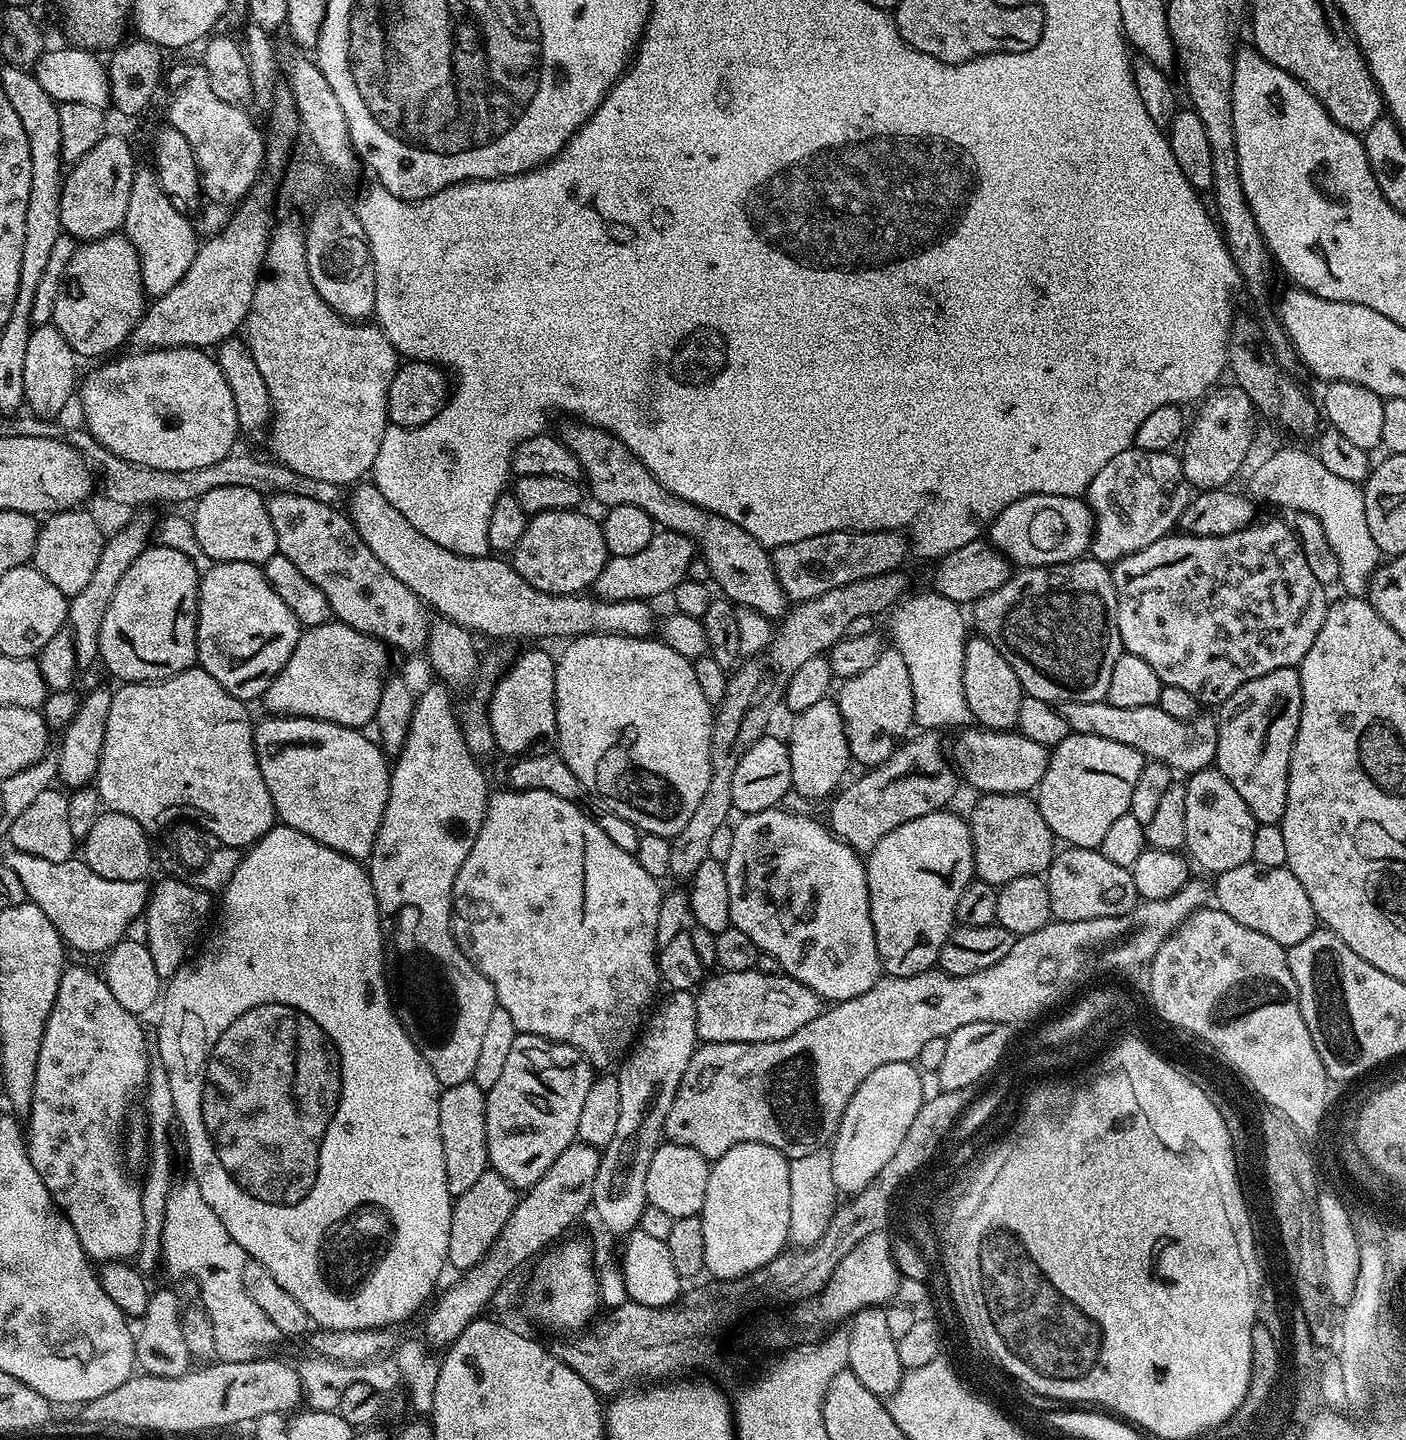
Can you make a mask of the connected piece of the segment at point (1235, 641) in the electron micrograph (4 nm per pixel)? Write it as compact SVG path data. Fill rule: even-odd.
M1286 519L1284 520L1260 520L1248 525L1247 528L1231 532L1225 536L1189 536L1187 534L1169 534L1158 538L1158 542L1150 542L1150 546L1146 546L1142 550L1138 550L1134 554L1130 554L1126 558L1117 560L1111 565L1112 581L1114 582L1114 590L1116 591L1116 617L1118 618L1118 634L1120 635L1120 643L1124 652L1134 654L1138 658L1142 658L1142 662L1150 662L1150 666L1154 666L1154 674L1158 674L1161 685L1169 684L1170 686L1178 686L1182 690L1187 690L1189 694L1194 694L1194 698L1200 701L1201 705L1219 706L1225 700L1230 698L1230 694L1234 694L1234 690L1238 690L1242 686L1246 686L1246 682L1250 682L1254 678L1262 678L1262 674L1270 674L1279 668L1296 668L1306 658L1306 650L1310 650L1310 646L1314 646L1314 638L1318 638L1318 630L1322 630L1322 622L1326 622L1326 614L1328 613L1328 605L1330 596L1327 596L1326 586L1322 582L1318 582L1314 578L1313 571L1310 570L1309 563L1306 562L1306 554L1303 553L1303 546L1296 535L1293 525Z

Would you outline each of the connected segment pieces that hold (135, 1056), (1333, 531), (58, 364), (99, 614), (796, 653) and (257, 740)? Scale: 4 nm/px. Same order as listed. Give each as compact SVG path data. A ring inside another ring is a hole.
M52 1008L42 1034L42 1050L38 1050L38 1070L34 1074L34 1094L32 1105L26 1114L26 1139L30 1162L34 1162L34 1170L38 1170L38 1178L50 1190L52 1199L60 1207L64 1217L74 1226L74 1234L78 1234L78 1242L82 1242L82 1250L93 1262L128 1262L135 1257L142 1246L142 1198L141 1185L136 1184L124 1173L124 1160L120 1157L120 1127L124 1124L124 1115L128 1107L136 1100L136 1095L145 1091L148 1082L148 1062L150 1059L150 1040L144 1037L144 1028L139 1024L137 1013L122 1008Z
M1280 448L1268 456L1248 476L1247 495L1253 501L1265 500L1280 508L1292 508L1293 513L1305 512L1318 518L1326 538L1332 540L1374 540L1366 526L1366 502L1360 484L1346 482L1331 470L1326 470L1315 451L1304 448Z
M49 322L33 327L30 342L26 342L26 358L22 365L22 379L26 386L24 403L31 415L48 421L57 419L56 415L67 406L68 399L71 396L73 399L78 384L76 363L78 357L75 350L70 342L66 342L66 338L62 338L55 324Z
M132 520L121 532L109 535L104 542L102 558L98 558L98 566L90 583L74 594L68 601L67 631L74 638L74 658L77 669L84 670L92 663L100 660L100 635L102 634L102 618L106 618L106 610L110 610L110 598L114 598L114 590L118 590L118 582L122 582L122 574L130 570L130 562L138 558L145 548L149 547L148 531L153 531L154 524L148 520Z
M897 570L862 578L846 586L834 586L834 590L826 590L826 594L816 596L812 600L799 601L779 621L770 646L760 655L745 659L729 675L726 694L712 721L710 786L706 786L706 794L702 797L702 802L698 802L690 822L686 822L686 827L678 830L678 834L671 837L669 877L677 876L684 882L691 881L701 862L708 859L710 842L714 842L714 834L718 826L729 823L728 815L733 815L734 812L730 794L730 786L734 786L734 770L738 770L738 762L742 762L742 754L746 754L746 750L750 750L754 742L758 742L765 736L767 728L764 727L767 726L776 703L779 700L781 703L785 699L788 679L795 674L798 666L806 666L810 658L831 652L832 647L848 635L848 627L852 619L867 616L879 617L880 612L887 613L893 605L905 599L909 591L907 588L907 574L904 570Z
M272 714L267 718L269 720L255 725L252 737L258 766L262 770L266 790L270 790L279 823L314 838L314 842L322 846L330 846L330 850L338 850L352 860L367 861L372 855L390 790L390 760L383 747L364 738L358 728L338 726L309 716Z

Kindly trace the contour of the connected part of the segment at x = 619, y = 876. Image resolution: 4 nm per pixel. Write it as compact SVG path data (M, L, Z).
M496 790L489 795L482 826L472 838L470 854L466 854L466 862L462 862L458 870L458 878L454 878L452 937L464 957L492 983L496 1003L502 1010L506 1010L506 1014L510 1014L517 1033L534 1034L574 1046L574 1050L583 1054L593 1069L604 1070L607 1064L615 1065L632 1048L645 1023L648 1003L657 999L656 987L662 984L660 967L656 965L656 931L662 884L650 878L650 874L638 866L633 853L614 846L614 842L610 842L610 838L606 838L600 829L599 823L595 819L591 820L580 806L579 803L558 798L558 794L550 794L546 790Z

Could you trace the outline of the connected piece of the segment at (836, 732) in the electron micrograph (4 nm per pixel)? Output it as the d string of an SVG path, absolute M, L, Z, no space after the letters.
M828 698L822 702L814 702L814 706L802 710L793 720L796 721L792 724L792 733L786 736L792 788L808 800L831 797L845 783L844 775L847 774L848 764L852 760L839 703L832 701L831 704L831 699Z

